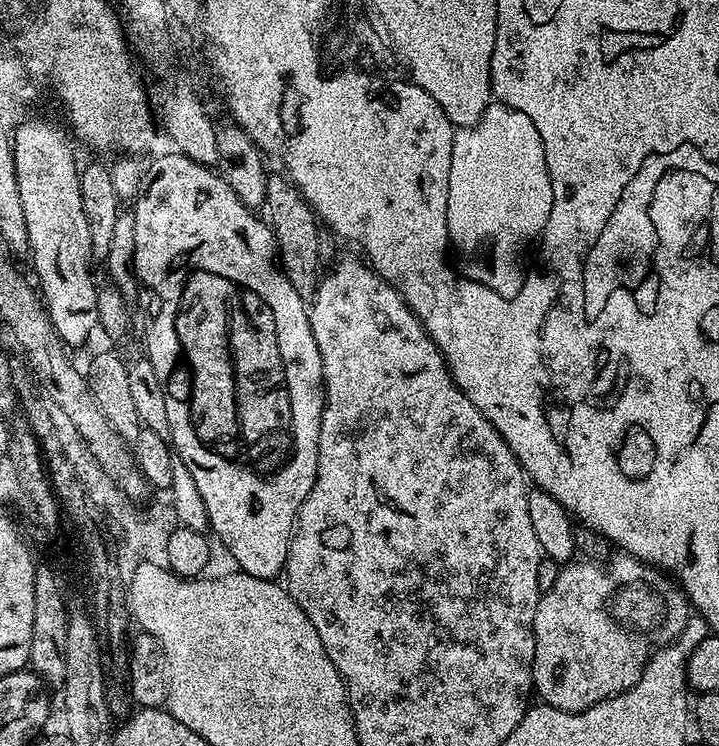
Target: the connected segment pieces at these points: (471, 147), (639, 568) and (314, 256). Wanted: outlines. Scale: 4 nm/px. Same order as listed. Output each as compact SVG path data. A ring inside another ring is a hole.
M499 102L488 104L483 118L470 127L460 127L453 131L451 146L450 177L447 182L447 230L449 243L462 262L461 273L468 279L486 286L487 289L494 291L500 297L509 300L516 297L521 286L524 284L524 277L528 274L526 268L526 254L532 245L543 235L546 222L549 221L550 207L553 206L553 184L549 176L549 168L546 166L545 148L542 146L541 135L538 134L538 128L534 122L527 118L526 114L516 111L513 108L505 106Z
M627 554L613 555L605 564L594 560L580 558L575 562L565 563L563 567L561 567L558 578L554 578L554 586L550 586L550 590L546 590L542 593L538 606L536 607L536 613L534 614L534 662L532 663L532 686L535 695L537 697L540 696L539 699L543 701L543 703L548 704L551 708L562 710L563 712L584 712L590 706L594 706L606 698L616 696L619 692L630 690L638 682L638 678L642 678L644 664L648 661L650 655L648 640L652 643L652 646L668 644L677 634L679 634L680 631L682 631L686 626L686 622L690 619L690 605L688 597L684 594L683 587L677 586L667 575L664 574L656 574L660 576L652 577L652 572L653 569L645 564L643 560L637 560L636 557ZM616 588L629 588L632 592L640 591L641 602L644 604L653 604L656 608L608 608L608 603L611 602L612 595L615 594Z
M269 175L266 182L266 198L262 209L267 223L272 229L272 237L276 240L278 263L284 277L298 290L298 294L308 298L315 293L317 283L322 275L320 269L320 232L321 225L312 207L306 202L300 189L288 179L287 175Z

